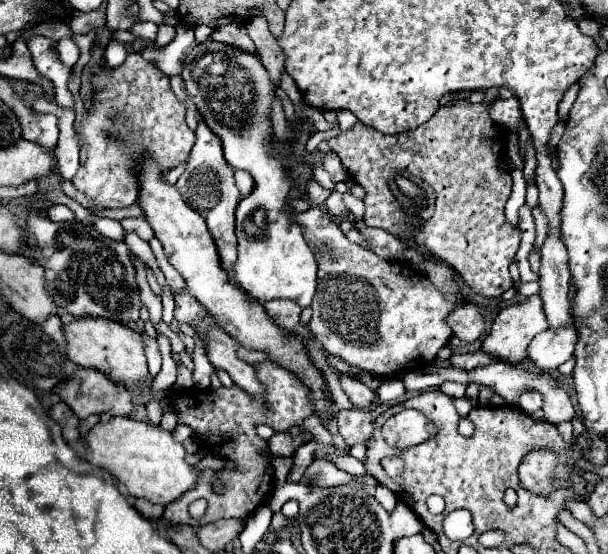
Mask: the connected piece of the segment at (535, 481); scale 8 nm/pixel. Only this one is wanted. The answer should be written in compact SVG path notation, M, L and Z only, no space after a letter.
M535 448L527 458L521 460L519 466L519 480L521 486L527 492L533 492L537 496L549 496L555 492L555 482L557 482L557 452L547 450L547 448Z

